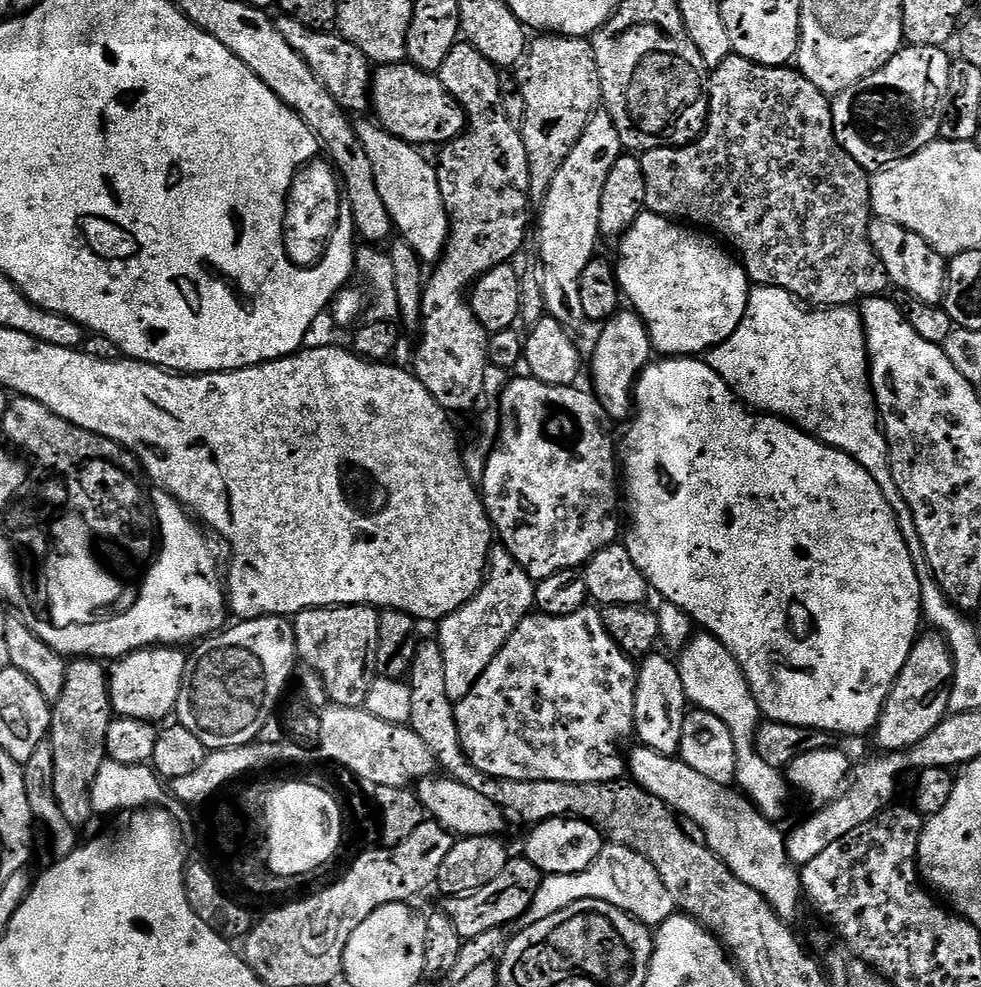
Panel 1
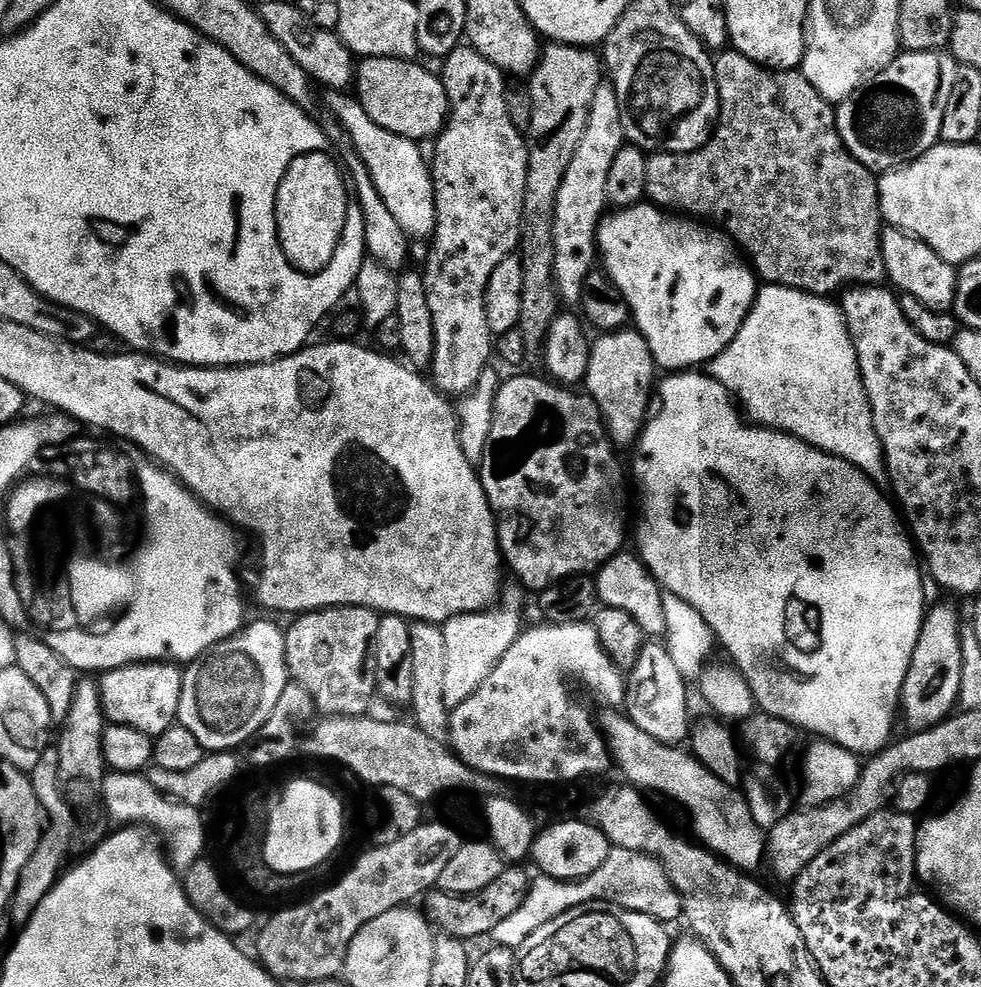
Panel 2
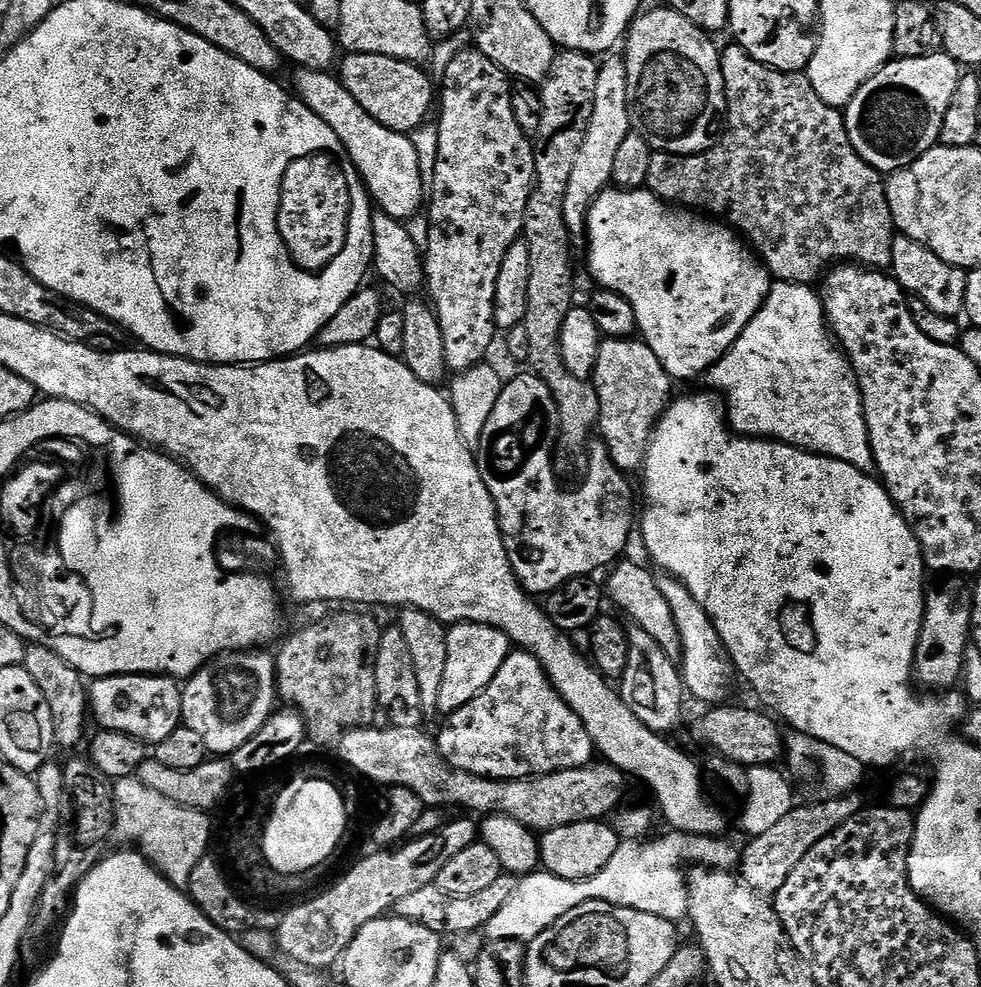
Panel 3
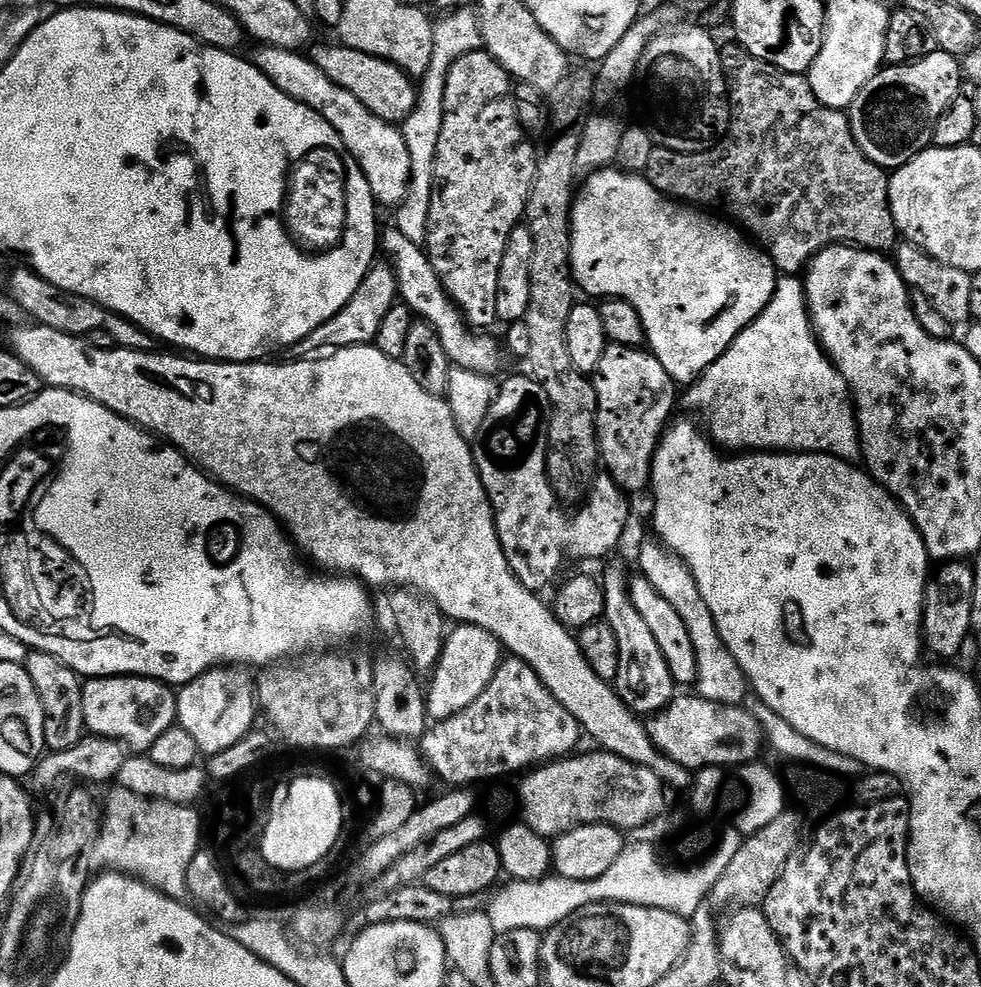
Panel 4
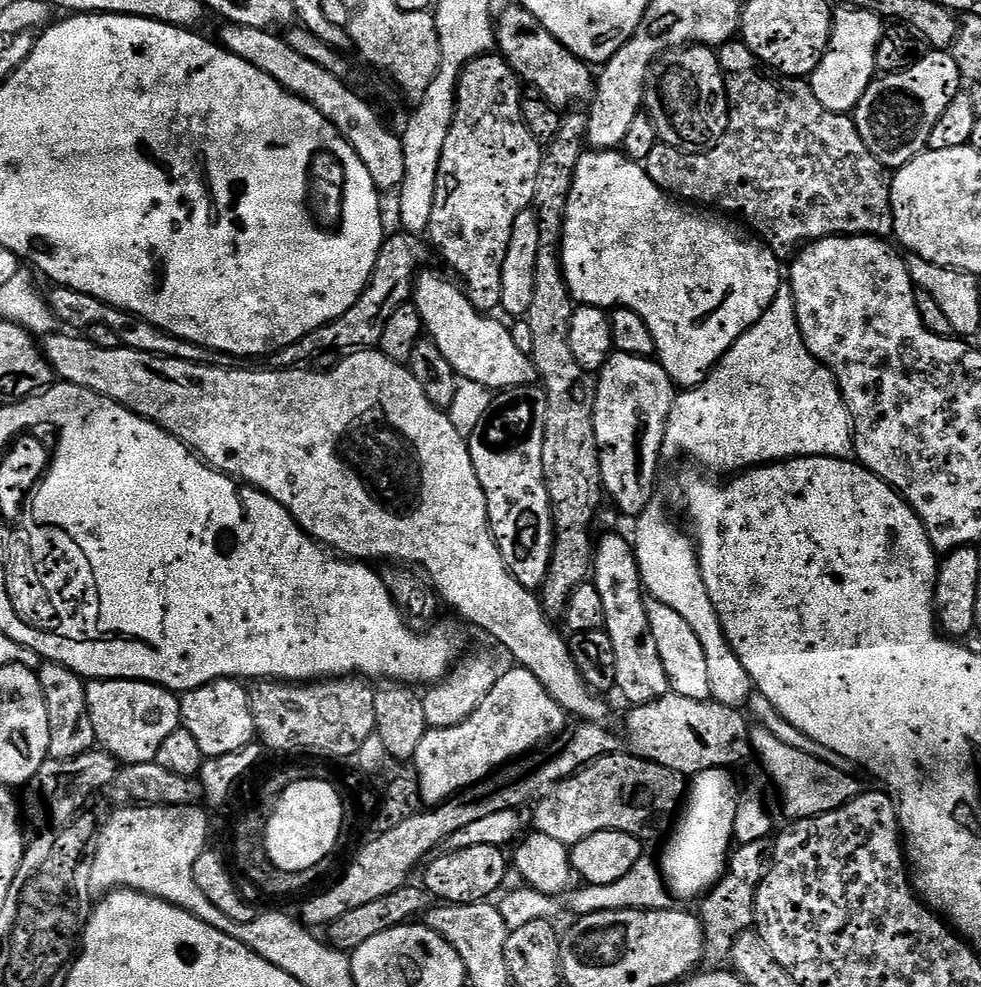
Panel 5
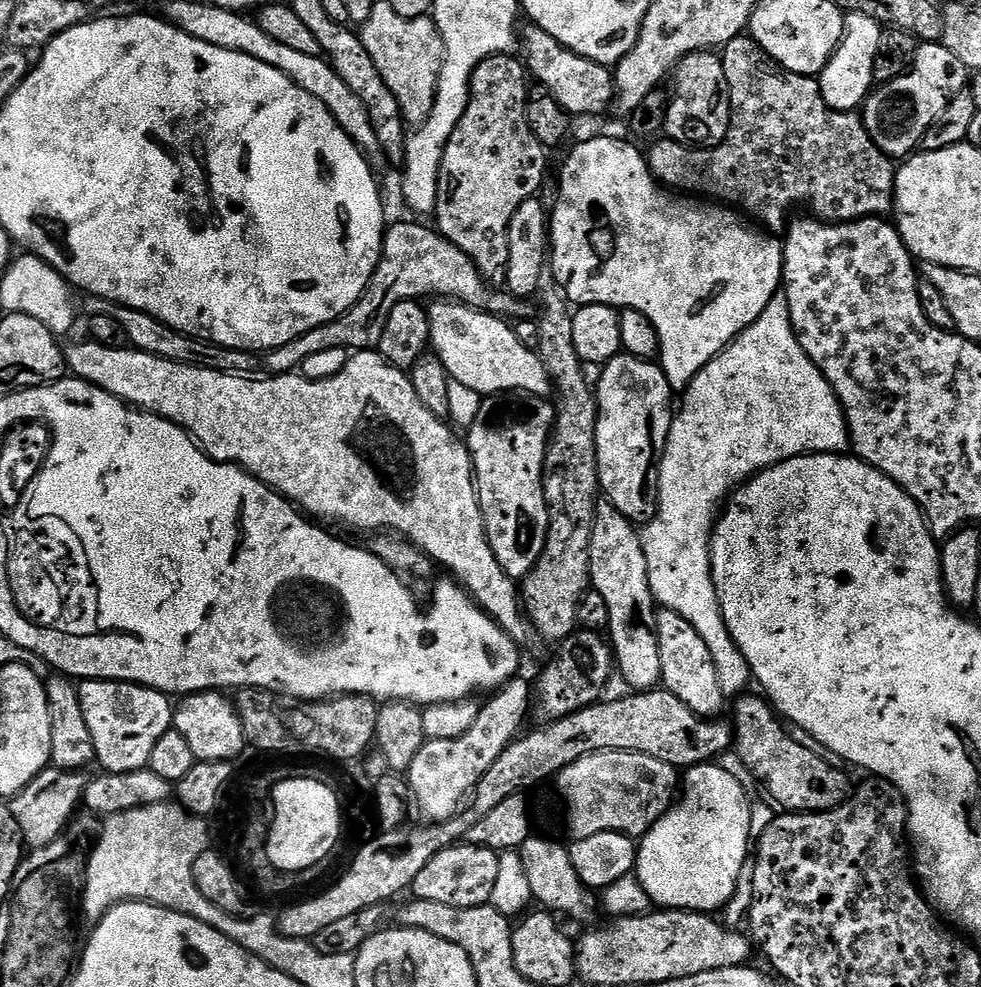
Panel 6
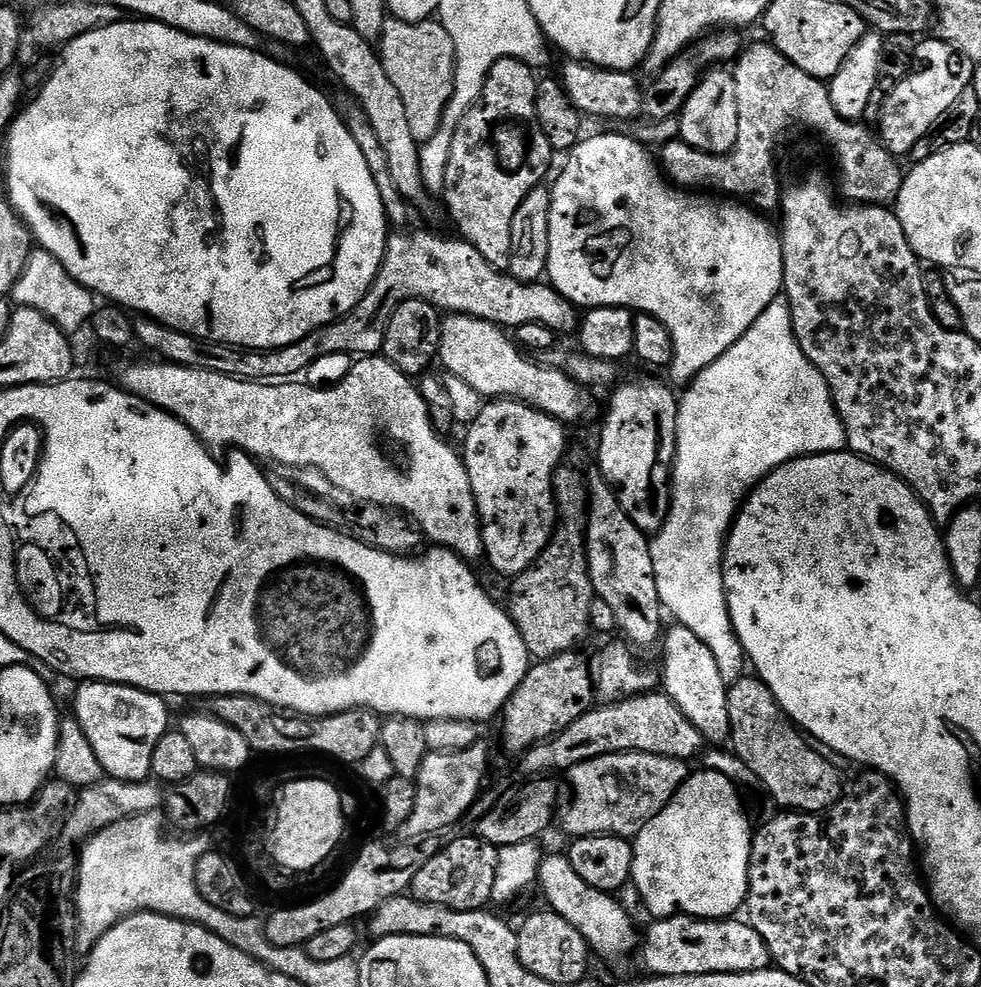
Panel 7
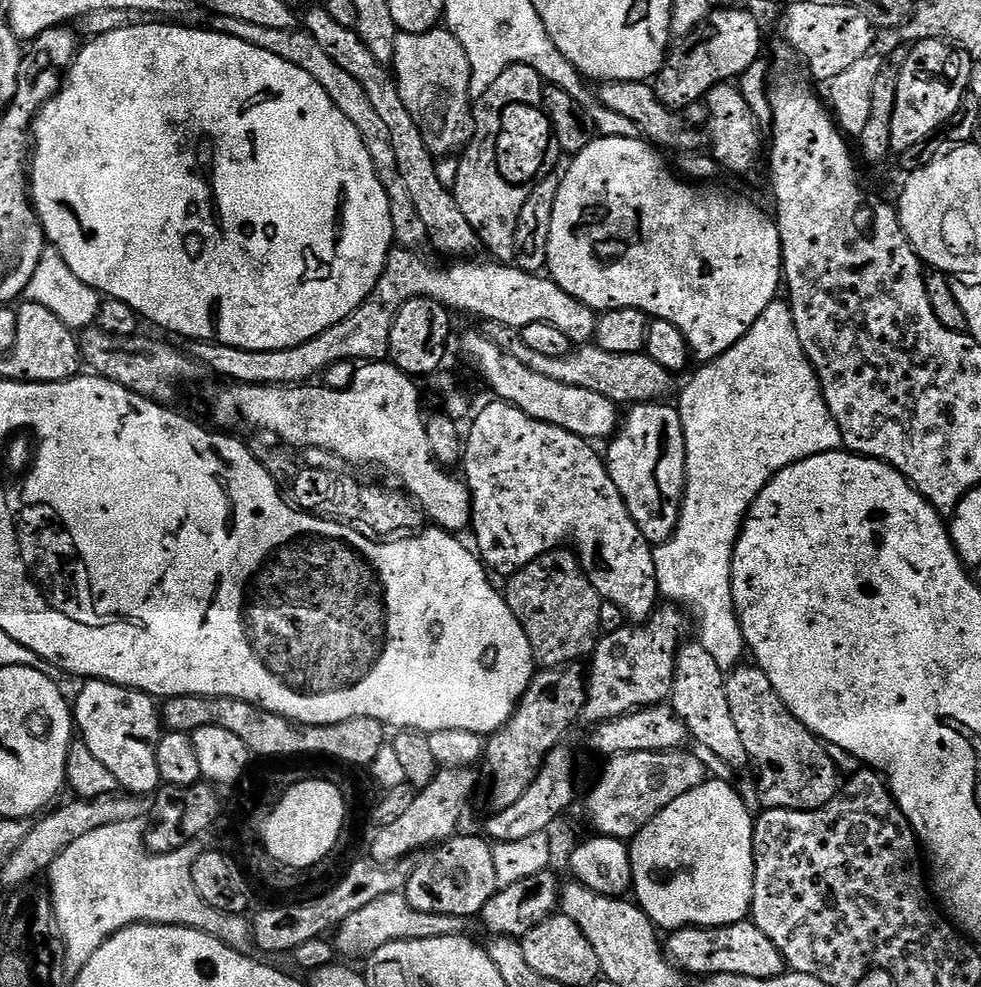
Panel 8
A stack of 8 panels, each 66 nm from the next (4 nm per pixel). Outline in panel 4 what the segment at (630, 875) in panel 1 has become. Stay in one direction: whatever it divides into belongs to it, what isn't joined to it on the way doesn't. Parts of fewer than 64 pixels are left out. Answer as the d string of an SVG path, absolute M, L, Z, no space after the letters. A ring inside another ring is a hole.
M552 874L542 880L512 880L506 884L486 908L497 934L526 930L543 934L591 904L633 904L670 910L690 918L712 892L712 880L567 880L565 876Z

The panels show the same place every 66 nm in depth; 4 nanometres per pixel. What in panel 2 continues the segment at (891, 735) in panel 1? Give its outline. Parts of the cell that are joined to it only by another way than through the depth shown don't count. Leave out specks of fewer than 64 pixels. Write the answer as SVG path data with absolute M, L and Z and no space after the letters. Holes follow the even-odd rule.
M940 602L927 609L924 624L920 627L920 632L916 636L914 654L910 658L910 670L906 670L904 675L904 685L900 691L899 711L908 719L909 729L923 730L932 728L939 724L941 720L948 719L953 715L957 707L959 694L959 683L962 680L963 650L960 646L960 634L962 624L960 616L952 608L947 608L946 603Z

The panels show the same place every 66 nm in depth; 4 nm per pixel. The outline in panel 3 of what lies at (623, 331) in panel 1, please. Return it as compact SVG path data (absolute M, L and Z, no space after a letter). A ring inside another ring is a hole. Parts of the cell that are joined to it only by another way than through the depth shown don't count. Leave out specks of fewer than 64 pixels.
M640 338L605 339L598 350L594 387L600 403L598 432L604 435L608 460L620 467L621 472L632 474L644 462L648 443L660 417L669 407L673 377L658 362L654 350Z

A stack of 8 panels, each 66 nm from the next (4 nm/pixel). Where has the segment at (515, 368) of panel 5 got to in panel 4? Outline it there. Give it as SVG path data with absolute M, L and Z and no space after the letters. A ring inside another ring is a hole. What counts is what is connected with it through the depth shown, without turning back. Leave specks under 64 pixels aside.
M389 226L385 232L383 229L378 244L383 255L385 252L386 255L392 256L388 258L396 274L396 291L402 304L405 304L403 307L413 317L434 326L438 338L442 338L442 347L451 358L453 365L468 371L496 374L500 368L501 341L499 344L492 334L481 334L470 327L455 302L448 297L448 292L442 286L427 251L421 245L410 242L410 239L406 238L406 235L395 226Z

